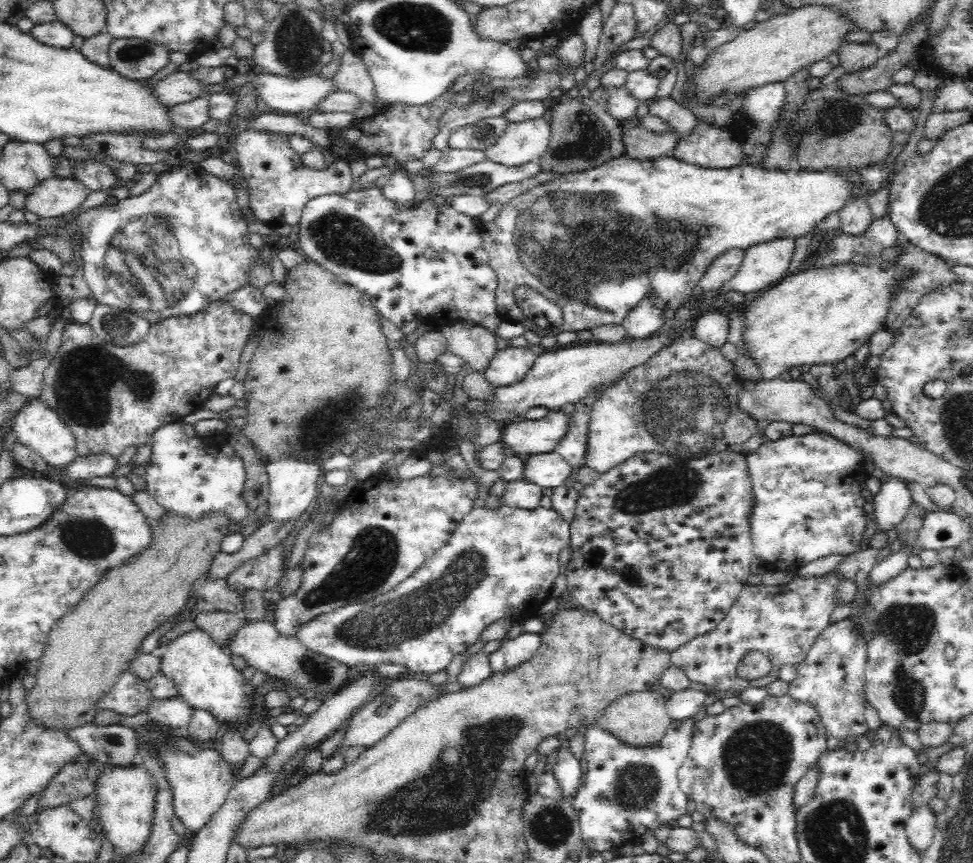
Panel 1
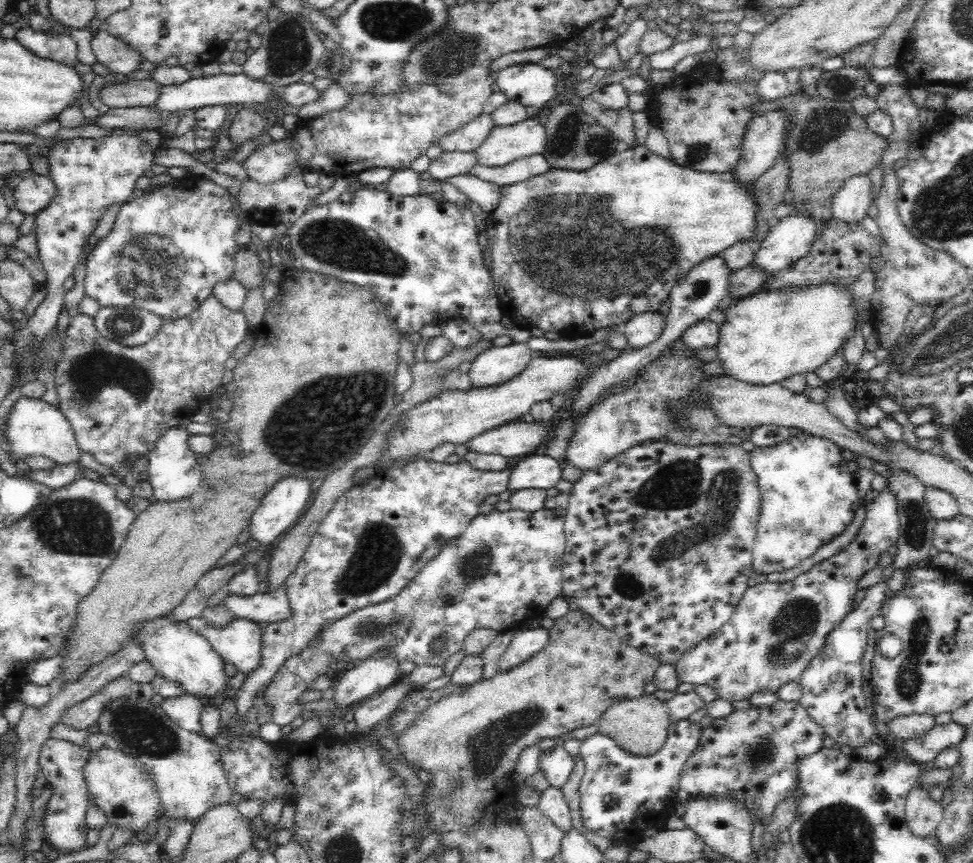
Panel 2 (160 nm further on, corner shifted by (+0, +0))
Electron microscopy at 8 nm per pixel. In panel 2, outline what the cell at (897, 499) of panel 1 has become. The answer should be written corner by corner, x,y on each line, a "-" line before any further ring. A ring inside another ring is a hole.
881,489
878,498
867,506
863,524
856,532
854,540
846,548
785,584
766,581
763,584
748,587
728,622
700,644
681,655
675,666
679,683
690,683
695,687
706,685
714,688
720,698
733,703
748,700
755,692
776,693
788,682
799,682
804,670
822,650
828,633
832,632
855,609
854,600
860,589
860,581
870,570
878,566
881,554
896,545
899,526
895,494
890,489

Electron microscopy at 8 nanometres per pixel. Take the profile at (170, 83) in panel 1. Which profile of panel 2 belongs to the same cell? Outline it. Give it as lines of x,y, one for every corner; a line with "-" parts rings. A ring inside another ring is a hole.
152,80
112,82
100,90
104,105
113,108
152,107
158,100
163,86

